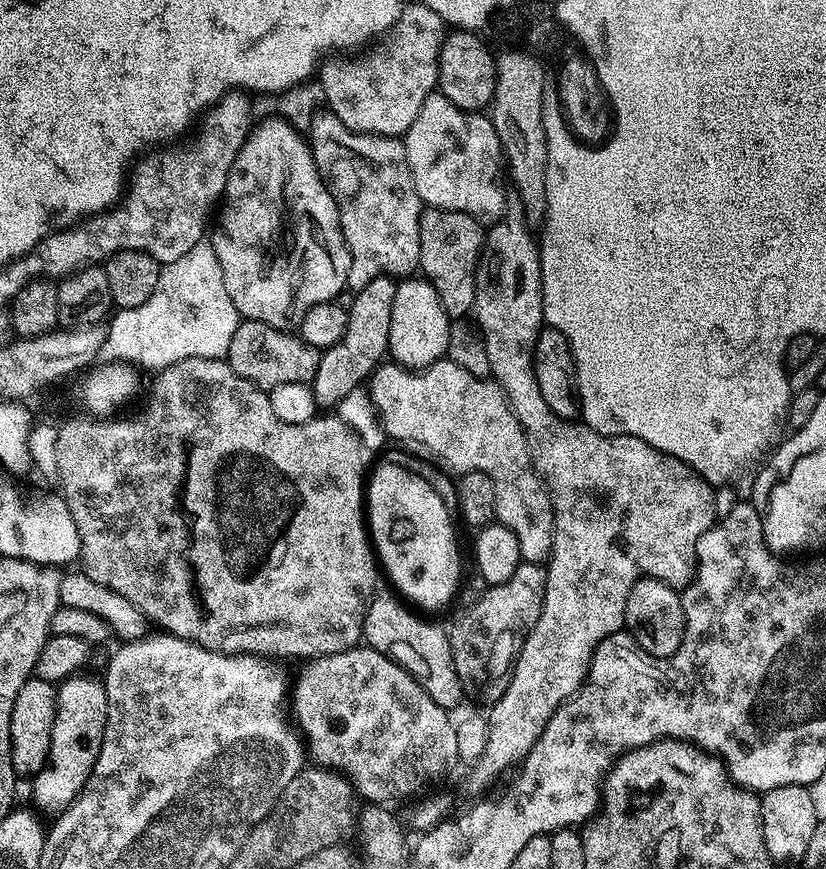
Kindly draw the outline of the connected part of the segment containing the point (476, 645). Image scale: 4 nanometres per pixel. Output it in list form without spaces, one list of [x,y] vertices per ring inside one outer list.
[[[521,563],[506,582],[485,587],[484,597],[457,622],[448,632],[450,650],[454,658],[454,666],[458,670],[458,678],[462,682],[465,693],[472,696],[480,704],[491,706],[497,704],[506,694],[506,686],[510,686],[512,667],[516,664],[518,654],[530,634],[530,630],[538,622],[542,614],[542,602],[546,594],[547,571],[538,564]]]

